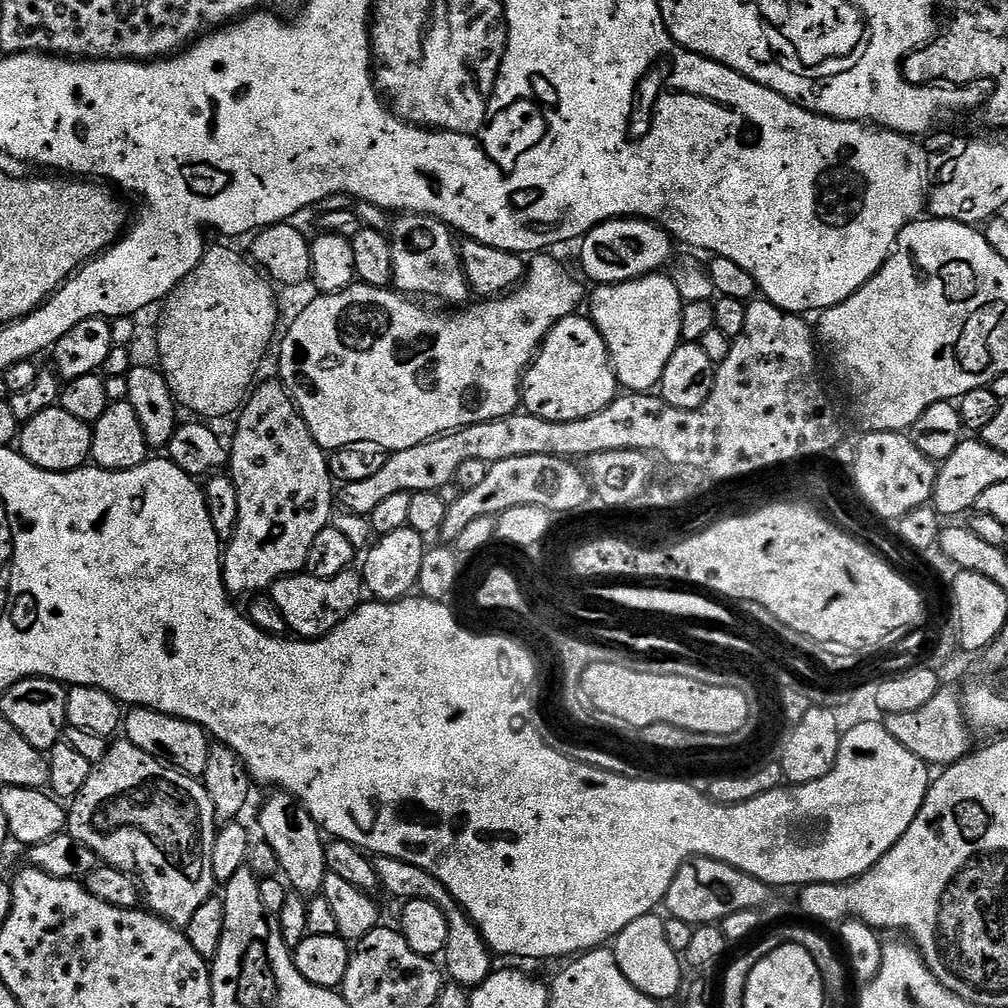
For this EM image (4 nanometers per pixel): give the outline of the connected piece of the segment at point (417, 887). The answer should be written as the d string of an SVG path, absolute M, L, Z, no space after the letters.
M376 856L374 860L376 873L380 879L380 888L388 891L392 896L401 896L401 901L429 900L434 902L446 914L448 937L442 953L442 964L450 977L451 983L460 984L461 987L471 990L494 971L494 953L484 940L476 923L460 908L460 903L454 899L442 886L442 882L434 874L426 874L422 866L410 866L410 862L402 862L398 858L389 856Z

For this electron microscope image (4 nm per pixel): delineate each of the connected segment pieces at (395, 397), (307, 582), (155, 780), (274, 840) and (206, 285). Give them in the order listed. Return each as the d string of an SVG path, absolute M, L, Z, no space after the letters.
M540 254L535 257L536 260L527 265L526 275L523 280L520 281L519 285L512 289L511 292L503 295L497 296L495 298L484 298L479 302L480 304L473 303L471 306L461 307L459 310L452 310L449 316L443 316L440 312L431 312L428 308L423 308L423 303L417 302L415 299L409 298L407 295L401 294L391 287L387 288L372 288L369 284L361 284L359 282L353 283L350 288L343 288L341 292L334 292L331 294L320 294L316 301L312 302L309 307L301 315L299 315L298 320L294 322L292 326L287 328L286 340L281 346L281 366L279 379L282 381L285 388L288 389L288 395L292 397L292 401L296 404L296 409L300 411L300 417L306 422L306 426L310 430L310 434L314 438L314 442L318 442L318 446L325 450L335 450L346 446L350 442L378 442L378 446L382 446L390 454L397 452L398 450L410 450L410 446L418 446L418 442L426 442L427 440L432 440L434 437L441 435L446 432L457 432L459 428L465 428L471 424L477 424L478 422L490 422L491 420L497 420L503 416L510 416L513 412L517 411L522 404L522 381L525 372L528 371L528 365L532 363L539 347L543 344L544 339L548 336L548 331L553 328L562 318L573 315L577 311L576 308L580 303L585 303L586 300L586 288L579 284L558 261L552 257L552 254Z
M356 570L343 572L334 578L314 578L307 574L282 576L270 589L272 601L278 610L282 610L282 618L286 618L289 629L305 640L318 640L332 632L334 626L341 624L355 608L360 607L365 592L361 573Z
M127 738L109 743L106 758L95 764L90 778L86 778L86 786L71 801L66 829L78 842L88 846L100 862L122 870L139 884L147 911L177 926L187 926L198 906L217 891L218 882L214 878L217 831L214 802L210 802L203 783L146 754L146 750L138 750Z
M283 790L271 793L273 796L260 808L262 838L278 854L280 872L287 887L297 896L311 898L324 890L324 879L329 872L326 862L326 836L316 819L295 796Z
M209 247L195 270L170 293L162 305L163 312L160 318L160 326L154 337L154 344L159 349L158 367L170 386L173 398L183 400L184 404L191 405L191 408L195 408L199 412L212 413L212 415L228 412L228 409L231 409L237 403L237 400L240 400L241 393L250 392L253 385L257 383L255 370L257 370L263 355L266 354L267 348L271 346L271 339L280 324L277 289L270 283L269 277L262 274L261 269L251 259L245 258L243 260L232 248Z

